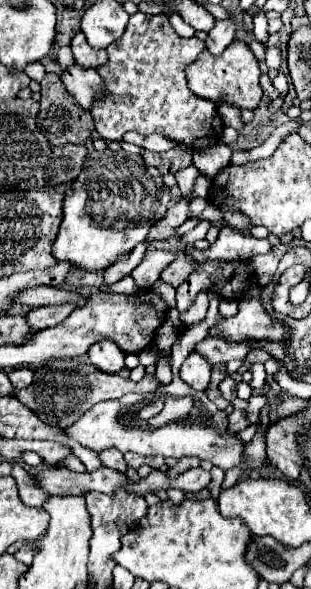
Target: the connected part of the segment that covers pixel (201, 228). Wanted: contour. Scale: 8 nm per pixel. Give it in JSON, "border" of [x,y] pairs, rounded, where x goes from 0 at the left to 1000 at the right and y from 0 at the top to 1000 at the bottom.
{"border":[[[646,374],[608,397],[595,397],[582,407],[588,407],[588,414],[621,414],[621,411],[633,411],[633,407],[659,407],[659,401],[666,401],[666,394],[672,394],[672,387],[678,387],[685,380],[678,377],[659,377],[659,374]]]}

